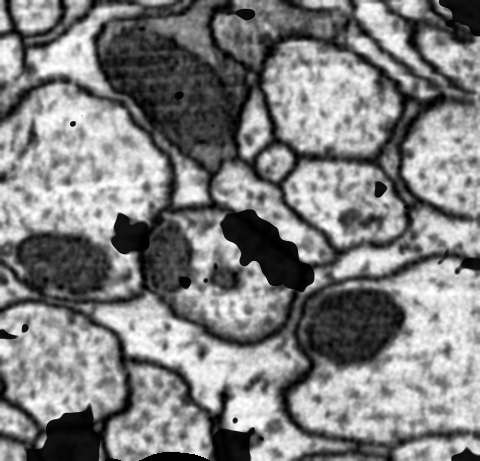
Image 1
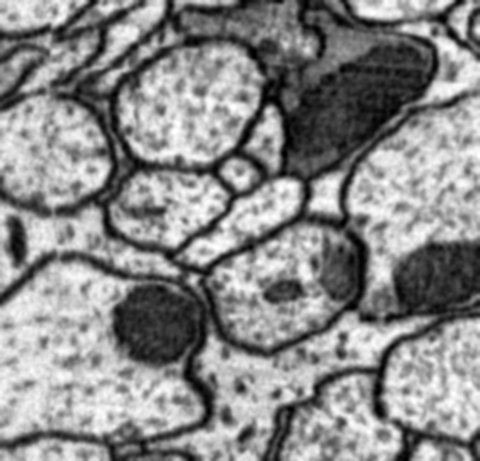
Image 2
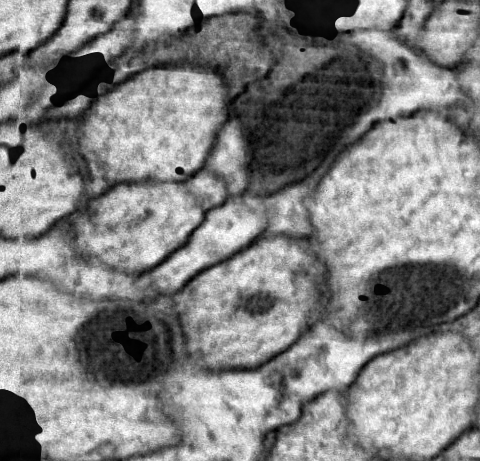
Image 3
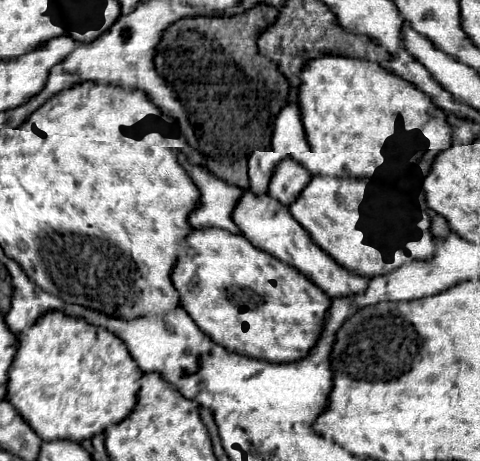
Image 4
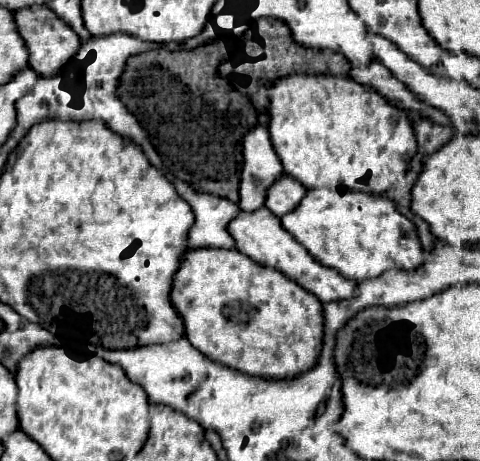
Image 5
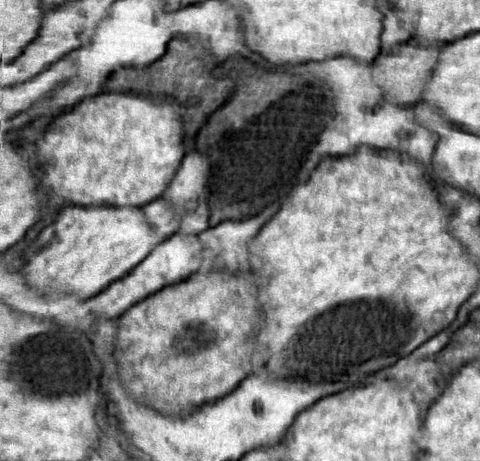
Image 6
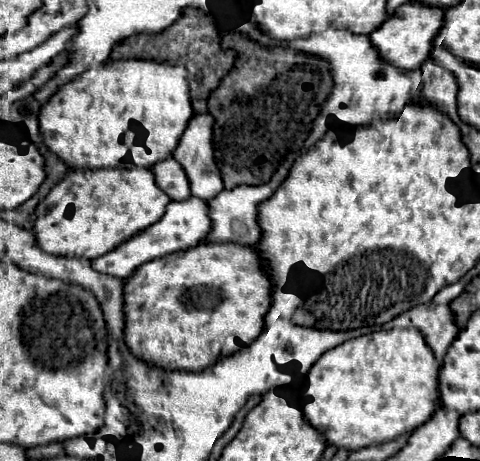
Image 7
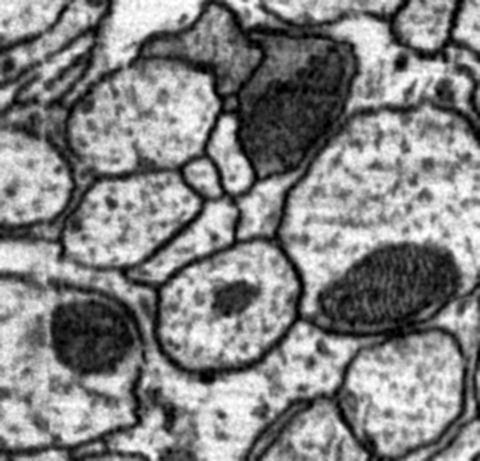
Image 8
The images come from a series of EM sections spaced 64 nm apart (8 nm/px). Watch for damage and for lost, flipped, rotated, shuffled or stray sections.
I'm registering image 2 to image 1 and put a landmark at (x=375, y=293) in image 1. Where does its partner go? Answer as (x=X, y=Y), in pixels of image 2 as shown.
(x=148, y=289)

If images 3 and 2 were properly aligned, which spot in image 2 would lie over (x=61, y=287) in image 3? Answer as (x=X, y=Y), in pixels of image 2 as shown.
(x=96, y=271)

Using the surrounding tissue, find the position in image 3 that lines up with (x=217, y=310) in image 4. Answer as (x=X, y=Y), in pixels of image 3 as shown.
(x=271, y=326)

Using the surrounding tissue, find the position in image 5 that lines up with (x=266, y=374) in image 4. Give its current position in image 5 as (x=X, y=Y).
(x=264, y=387)

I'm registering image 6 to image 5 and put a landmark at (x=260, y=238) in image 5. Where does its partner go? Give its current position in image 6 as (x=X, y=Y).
(x=186, y=254)

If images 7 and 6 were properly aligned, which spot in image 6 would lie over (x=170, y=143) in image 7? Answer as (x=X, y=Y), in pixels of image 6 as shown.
(x=156, y=186)

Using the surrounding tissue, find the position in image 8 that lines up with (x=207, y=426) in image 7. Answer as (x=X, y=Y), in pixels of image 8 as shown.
(x=253, y=416)

